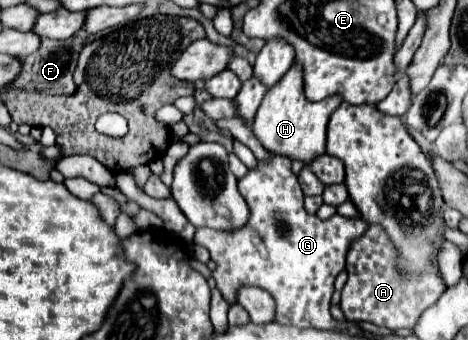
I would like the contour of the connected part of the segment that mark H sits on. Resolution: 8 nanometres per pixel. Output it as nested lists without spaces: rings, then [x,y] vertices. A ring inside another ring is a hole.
[[[292,65],[284,79],[280,79],[264,97],[264,101],[258,107],[258,113],[254,117],[254,133],[264,145],[264,149],[288,155],[290,159],[302,159],[304,163],[310,163],[316,155],[322,155],[326,149],[326,125],[330,115],[338,109],[342,103],[342,97],[336,93],[324,101],[310,101],[304,95],[304,69],[300,65]]]

